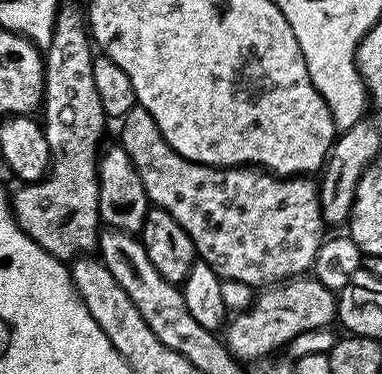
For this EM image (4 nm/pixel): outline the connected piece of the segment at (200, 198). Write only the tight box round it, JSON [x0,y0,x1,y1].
[118,102,325,290]

